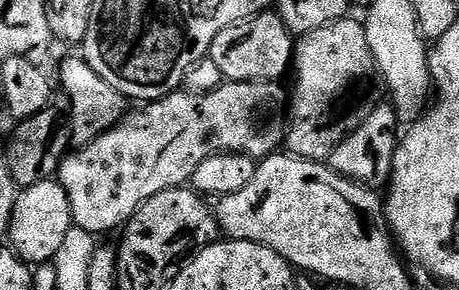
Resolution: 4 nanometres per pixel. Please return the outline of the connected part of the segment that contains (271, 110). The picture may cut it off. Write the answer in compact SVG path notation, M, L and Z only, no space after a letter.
M262 81L260 83L234 83L222 85L215 91L209 91L206 95L191 95L184 90L174 91L172 95L167 95L163 99L150 102L142 111L130 114L121 120L116 127L110 131L104 131L95 141L91 141L85 147L78 147L61 163L57 175L55 171L56 182L61 184L61 188L66 193L66 199L70 205L70 211L73 214L73 226L83 229L87 233L91 233L95 237L105 237L108 231L116 232L118 229L124 228L125 224L132 219L135 212L151 197L155 197L164 191L170 191L173 187L179 187L188 184L193 178L195 169L199 169L199 161L203 161L208 155L214 153L228 153L231 155L250 155L251 158L258 161L274 154L284 144L287 134L287 91L281 88L282 84L277 81Z

